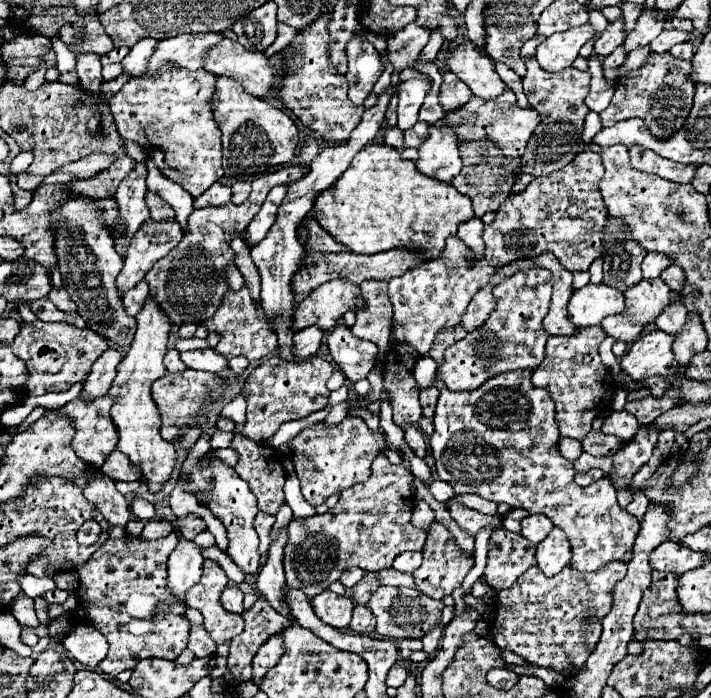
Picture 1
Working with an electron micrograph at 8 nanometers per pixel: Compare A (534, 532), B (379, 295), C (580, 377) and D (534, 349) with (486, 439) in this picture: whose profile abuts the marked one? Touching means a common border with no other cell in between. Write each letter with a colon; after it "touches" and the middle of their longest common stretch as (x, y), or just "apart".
A: touches (544, 515)
B: apart
C: touches (552, 401)
D: touches (479, 385)

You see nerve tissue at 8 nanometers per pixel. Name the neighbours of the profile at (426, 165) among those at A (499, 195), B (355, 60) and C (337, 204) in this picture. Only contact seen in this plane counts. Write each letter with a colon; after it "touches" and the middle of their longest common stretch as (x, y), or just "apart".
A: touches (461, 162)
B: apart
C: touches (428, 176)

